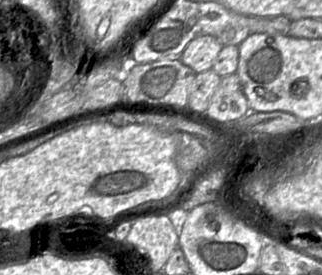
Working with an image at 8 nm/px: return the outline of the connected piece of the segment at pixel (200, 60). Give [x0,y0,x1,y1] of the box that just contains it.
[180,35,223,73]

